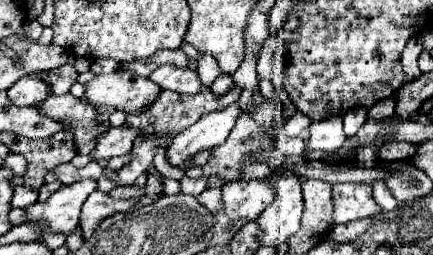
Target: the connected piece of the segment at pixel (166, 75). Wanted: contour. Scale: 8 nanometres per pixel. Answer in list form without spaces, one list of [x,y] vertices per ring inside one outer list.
[[[161,65],[151,75],[151,81],[159,83],[163,89],[171,89],[177,93],[197,93],[201,91],[199,77],[193,69],[179,69],[175,65]]]

